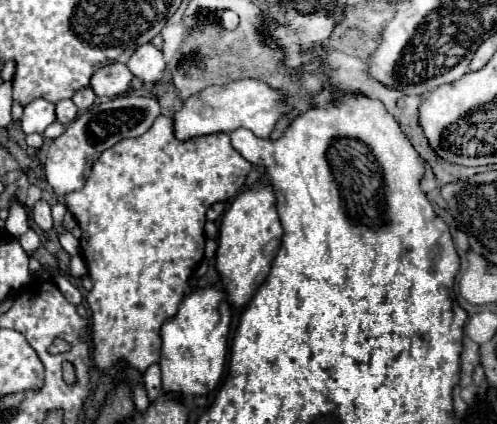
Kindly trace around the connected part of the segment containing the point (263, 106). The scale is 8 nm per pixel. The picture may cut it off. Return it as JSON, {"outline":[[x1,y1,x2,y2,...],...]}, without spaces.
{"outline":[[240,79,228,85,220,87,206,87,198,91,196,95,188,97,182,107,174,113,174,135,178,141,188,141,202,135,212,133,232,133,234,129,250,129,256,137,270,137,274,123,282,113,286,113,288,107,282,101,280,91,270,89,262,81,254,79]]}

